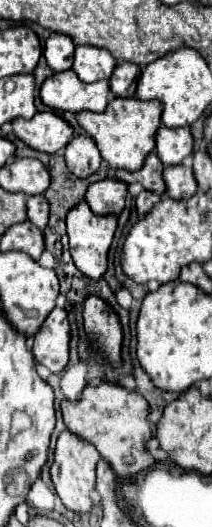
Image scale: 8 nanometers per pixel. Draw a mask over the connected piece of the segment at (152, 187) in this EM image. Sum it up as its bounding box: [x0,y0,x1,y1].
[118,152,166,196]

